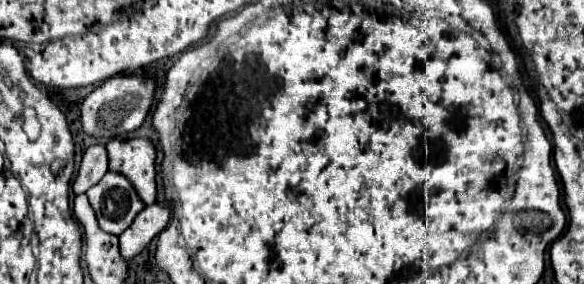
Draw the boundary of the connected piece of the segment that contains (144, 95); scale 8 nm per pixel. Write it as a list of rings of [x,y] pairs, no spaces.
[[[122,75],[112,77],[104,81],[100,87],[96,87],[82,103],[80,107],[80,123],[86,135],[98,137],[98,139],[114,139],[122,137],[126,133],[132,133],[138,129],[152,105],[154,99],[154,81],[136,77],[136,75]]]

